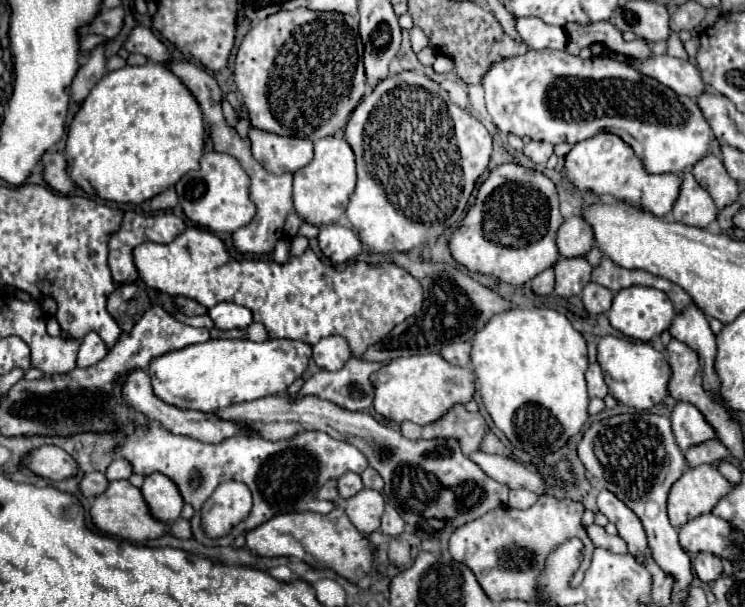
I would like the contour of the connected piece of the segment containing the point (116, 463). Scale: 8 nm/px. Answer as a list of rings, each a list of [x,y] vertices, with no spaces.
[[[122,457],[114,459],[108,469],[106,469],[106,479],[108,481],[116,481],[116,479],[128,479],[132,475],[132,467],[128,465],[128,461],[124,461]]]

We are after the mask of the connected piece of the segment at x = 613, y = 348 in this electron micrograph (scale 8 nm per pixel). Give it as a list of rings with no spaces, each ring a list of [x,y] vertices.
[[[606,335],[598,341],[598,363],[606,373],[604,381],[610,393],[628,407],[650,409],[656,403],[660,403],[668,393],[668,377],[670,377],[668,361],[650,343]]]

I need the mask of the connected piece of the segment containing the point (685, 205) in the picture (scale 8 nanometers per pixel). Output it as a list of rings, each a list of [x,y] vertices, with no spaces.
[[[684,173],[682,177],[684,177],[682,191],[672,209],[674,219],[692,227],[706,229],[712,221],[716,221],[718,209],[712,197],[708,195],[708,191],[696,185],[696,179],[692,177],[692,173]]]

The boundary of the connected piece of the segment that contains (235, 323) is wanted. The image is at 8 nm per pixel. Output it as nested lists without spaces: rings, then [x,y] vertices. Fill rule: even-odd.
[[[218,303],[208,311],[208,315],[212,317],[214,325],[222,331],[246,329],[252,325],[252,311],[236,303]]]

